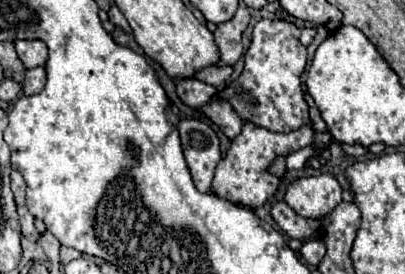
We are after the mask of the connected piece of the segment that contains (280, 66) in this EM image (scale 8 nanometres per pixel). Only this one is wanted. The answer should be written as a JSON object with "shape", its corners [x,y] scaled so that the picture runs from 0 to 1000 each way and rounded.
{"shape":[[[647,66],[622,117],[617,175],[602,197],[602,255],[543,343],[573,401],[602,438],[667,482],[716,482],[765,460],[760,380],[746,336],[746,263],[756,248],[756,168],[741,153],[741,109],[706,73]]]}

